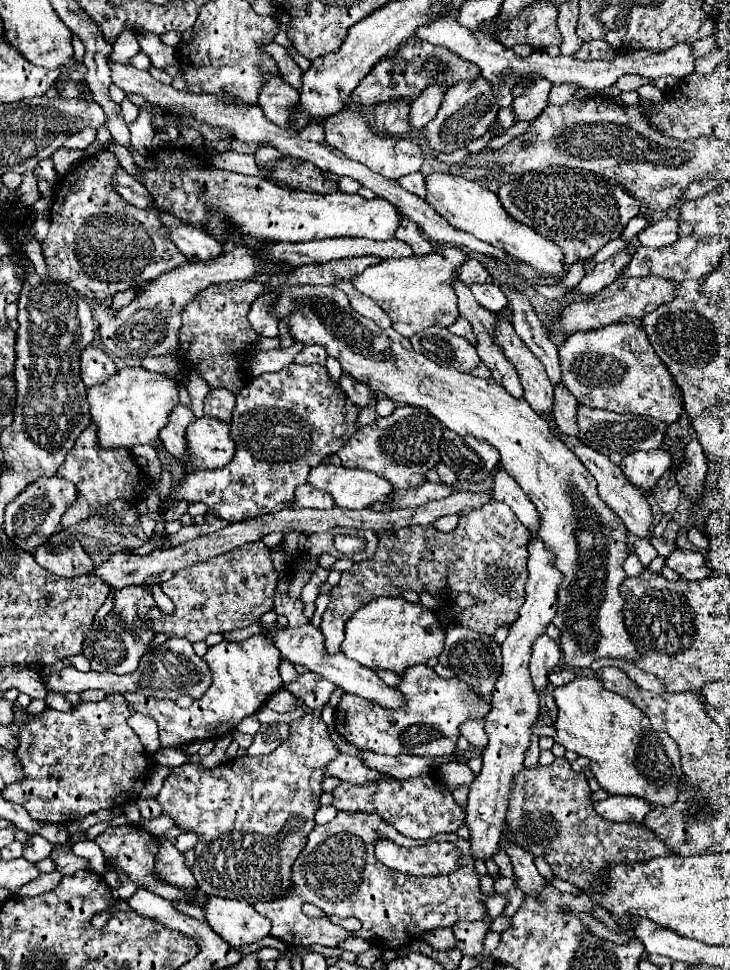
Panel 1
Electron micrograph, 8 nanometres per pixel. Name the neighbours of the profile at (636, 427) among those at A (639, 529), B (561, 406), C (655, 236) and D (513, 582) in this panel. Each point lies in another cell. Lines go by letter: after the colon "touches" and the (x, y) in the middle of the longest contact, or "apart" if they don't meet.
A: touches (591, 447)
B: touches (576, 419)
C: apart
D: apart

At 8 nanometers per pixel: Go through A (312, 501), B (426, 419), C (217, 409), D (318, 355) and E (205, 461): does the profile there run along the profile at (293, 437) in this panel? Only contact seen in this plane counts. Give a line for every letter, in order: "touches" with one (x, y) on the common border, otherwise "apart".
A: touches (294, 492)
B: touches (347, 442)
C: touches (233, 408)
D: touches (309, 364)
E: touches (226, 463)

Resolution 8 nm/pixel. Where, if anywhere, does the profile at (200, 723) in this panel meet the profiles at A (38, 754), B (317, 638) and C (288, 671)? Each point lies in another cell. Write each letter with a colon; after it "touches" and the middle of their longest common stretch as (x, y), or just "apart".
A: touches (130, 703)
B: touches (277, 649)
C: touches (279, 673)

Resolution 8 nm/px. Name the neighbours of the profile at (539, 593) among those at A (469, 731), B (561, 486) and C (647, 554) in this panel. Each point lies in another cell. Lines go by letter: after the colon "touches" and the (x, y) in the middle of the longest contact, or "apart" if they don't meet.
A: touches (486, 733)
B: touches (557, 569)
C: apart

